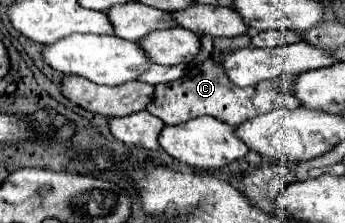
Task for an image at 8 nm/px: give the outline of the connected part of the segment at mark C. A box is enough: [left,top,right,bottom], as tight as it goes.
[147,59,299,125]

